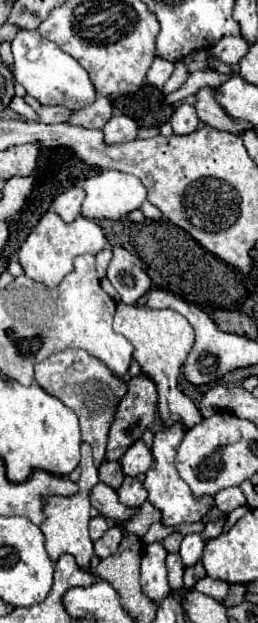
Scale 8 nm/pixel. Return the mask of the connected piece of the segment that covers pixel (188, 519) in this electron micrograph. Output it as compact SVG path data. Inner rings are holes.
M174 423L172 427L158 431L154 437L154 445L152 445L152 455L154 455L154 467L146 473L144 479L144 487L148 491L148 501L162 511L162 523L164 525L178 525L178 523L194 523L200 521L204 515L208 515L216 503L214 497L202 497L200 501L196 501L188 489L188 485L184 483L184 479L180 479L176 465L174 465L174 457L176 457L176 449L180 445L180 441L186 435L186 427L182 423Z

